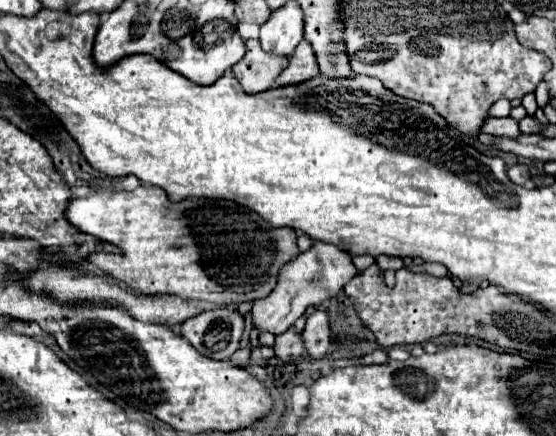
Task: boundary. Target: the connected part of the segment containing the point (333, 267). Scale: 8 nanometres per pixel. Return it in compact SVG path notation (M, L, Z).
M314 242L310 250L298 254L294 260L288 262L288 266L282 266L282 272L278 274L278 284L272 290L272 294L266 300L254 302L252 316L258 330L268 330L272 334L286 332L304 312L308 306L320 306L324 300L336 296L342 286L356 276L356 268L352 264L352 256L334 244L326 242Z

